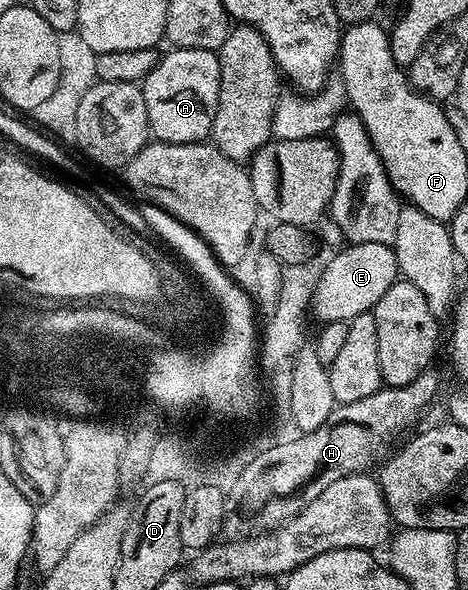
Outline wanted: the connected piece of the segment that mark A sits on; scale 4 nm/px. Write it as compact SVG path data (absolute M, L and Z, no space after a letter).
M174 47L140 83L150 134L159 143L201 143L211 134L220 96L220 61L217 51Z

